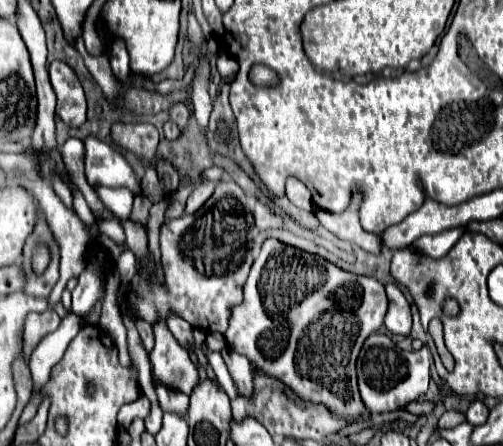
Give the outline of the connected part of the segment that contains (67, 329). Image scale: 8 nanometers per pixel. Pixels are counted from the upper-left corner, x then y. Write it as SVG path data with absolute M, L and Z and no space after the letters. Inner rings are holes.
M66 315L64 319L64 327L58 327L56 331L48 333L40 343L38 347L34 349L32 357L30 357L30 373L32 373L32 397L28 401L28 405L24 407L22 411L22 417L20 417L20 423L28 423L36 411L38 411L38 405L42 401L42 387L48 383L50 379L50 369L62 359L66 347L70 345L70 341L78 335L82 327L82 319L78 315Z

